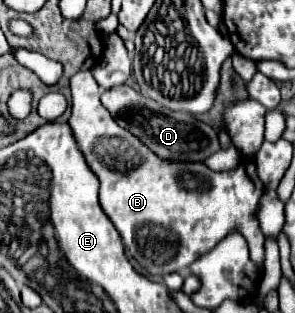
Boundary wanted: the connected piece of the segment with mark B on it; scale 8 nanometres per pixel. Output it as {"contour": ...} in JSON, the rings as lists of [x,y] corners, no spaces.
{"contour":[[[80,70],[70,78],[72,92],[72,116],[68,120],[74,140],[86,158],[86,164],[100,180],[100,206],[104,214],[112,220],[122,236],[126,252],[140,262],[152,276],[172,274],[188,268],[196,258],[212,250],[226,234],[239,231],[248,242],[251,260],[264,270],[264,234],[260,229],[256,212],[261,191],[256,187],[248,190],[248,180],[244,180],[242,170],[212,172],[202,164],[178,164],[162,162],[154,152],[146,150],[138,138],[128,130],[120,128],[110,112],[100,102],[100,86],[92,78],[90,70]]]}

